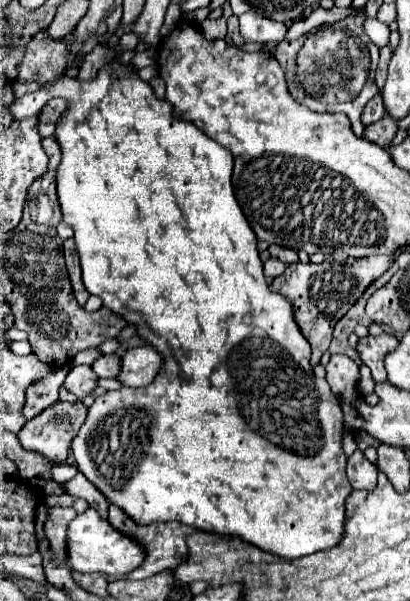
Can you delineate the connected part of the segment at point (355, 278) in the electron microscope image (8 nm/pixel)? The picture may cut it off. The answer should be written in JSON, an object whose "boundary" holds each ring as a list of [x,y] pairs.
{"boundary":[[[371,255],[371,257],[359,259],[353,265],[345,265],[335,259],[325,259],[321,265],[293,263],[293,265],[287,265],[283,275],[273,279],[269,289],[273,289],[275,293],[281,293],[287,301],[291,301],[293,317],[295,317],[303,337],[309,341],[309,345],[313,349],[313,353],[311,353],[313,367],[319,365],[321,355],[329,349],[335,323],[361,297],[365,287],[391,267],[391,263],[393,263],[393,259],[389,255]]]}

